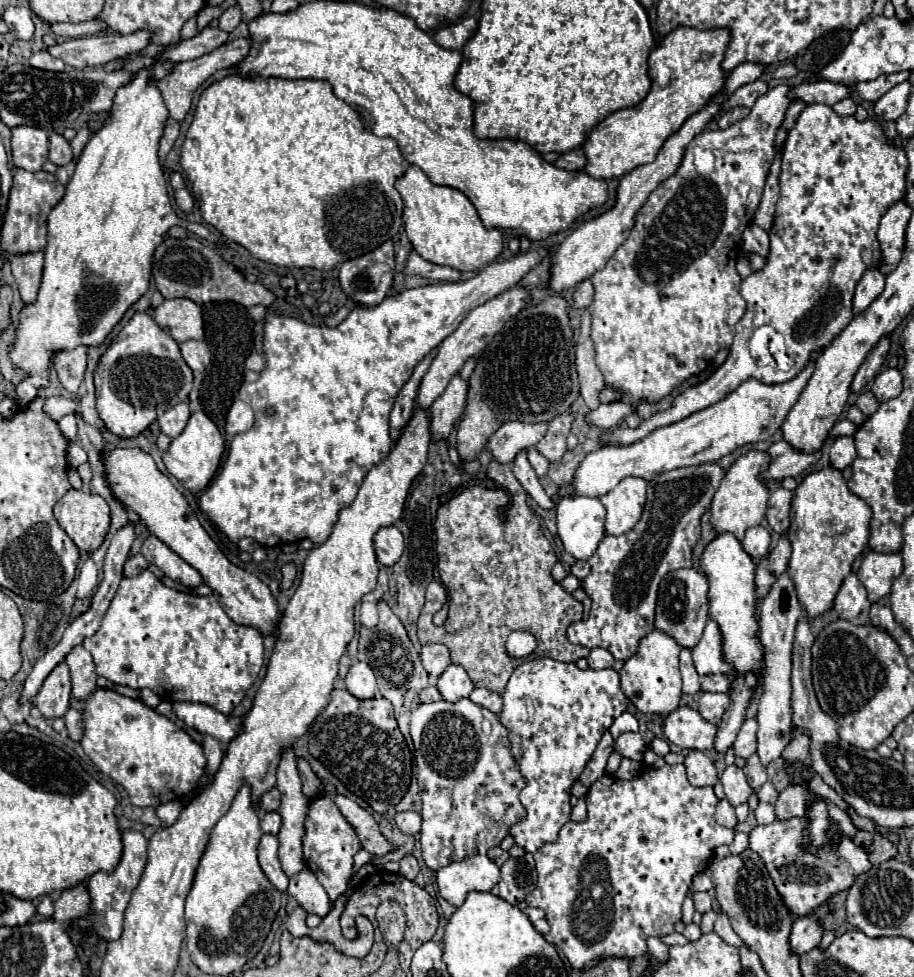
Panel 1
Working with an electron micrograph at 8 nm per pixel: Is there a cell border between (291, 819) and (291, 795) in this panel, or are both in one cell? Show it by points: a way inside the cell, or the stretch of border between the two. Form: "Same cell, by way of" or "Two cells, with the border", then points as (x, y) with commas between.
Same cell, by way of (297, 807)

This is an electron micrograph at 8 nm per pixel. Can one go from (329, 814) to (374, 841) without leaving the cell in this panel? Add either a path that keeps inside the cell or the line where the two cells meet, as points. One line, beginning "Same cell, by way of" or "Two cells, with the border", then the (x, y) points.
Two cells, with the border (339, 795), (336, 798), (337, 807), (340, 809), (341, 815), (344, 815), (344, 818), (356, 830), (363, 849)

